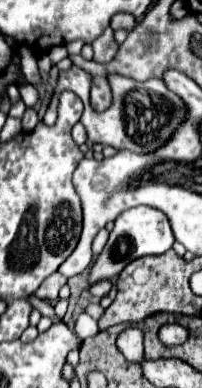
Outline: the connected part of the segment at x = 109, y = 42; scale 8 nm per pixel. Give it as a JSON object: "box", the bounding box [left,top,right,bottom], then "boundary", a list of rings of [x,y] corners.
{"box":[92,27,120,63],"boundary":[[[108,27],[108,29],[92,43],[92,47],[94,47],[94,61],[98,63],[108,63],[114,58],[120,45],[118,45],[118,41],[114,39],[112,29]]]}

